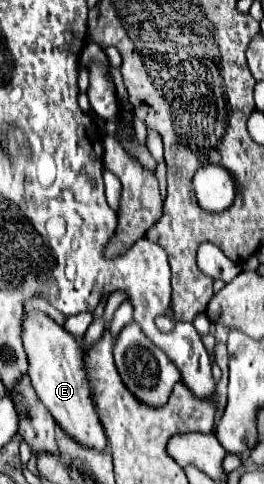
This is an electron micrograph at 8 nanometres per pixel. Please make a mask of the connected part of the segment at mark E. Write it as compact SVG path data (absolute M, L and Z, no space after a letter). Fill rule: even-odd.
M36 311L36 313L24 313L22 339L30 361L28 377L32 381L32 387L36 389L40 401L46 405L58 427L78 445L94 451L104 451L106 437L98 421L96 409L92 405L90 385L88 379L84 377L82 349L76 337L68 333L62 325L52 321L48 315L44 315L42 311Z

